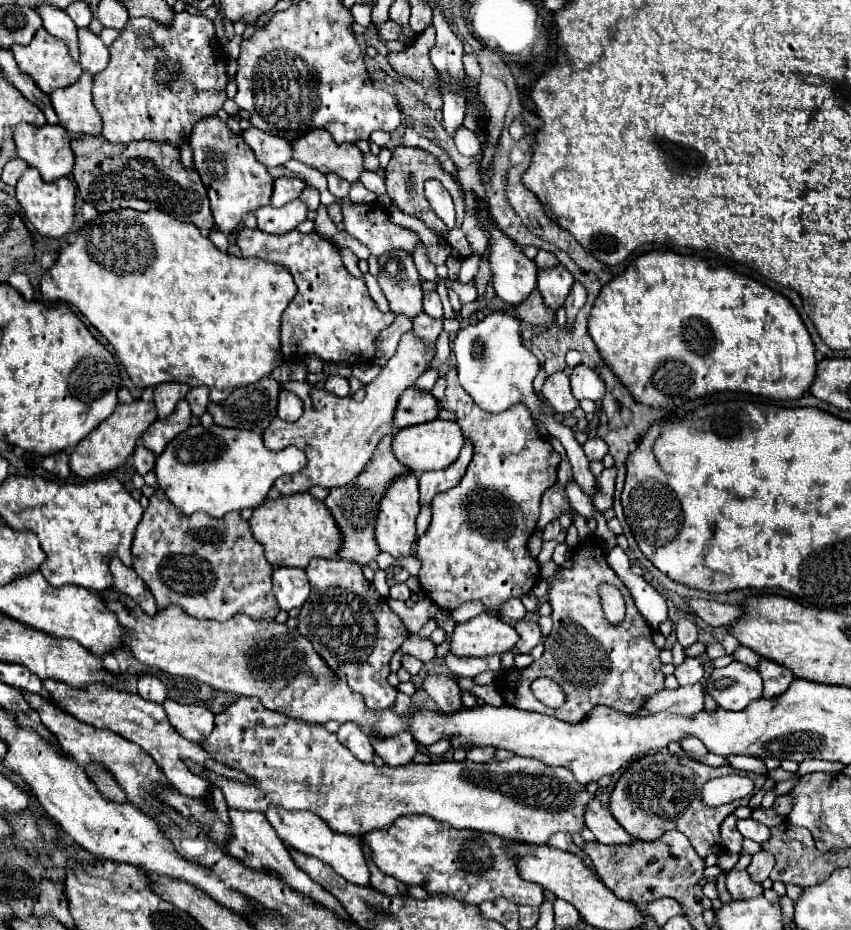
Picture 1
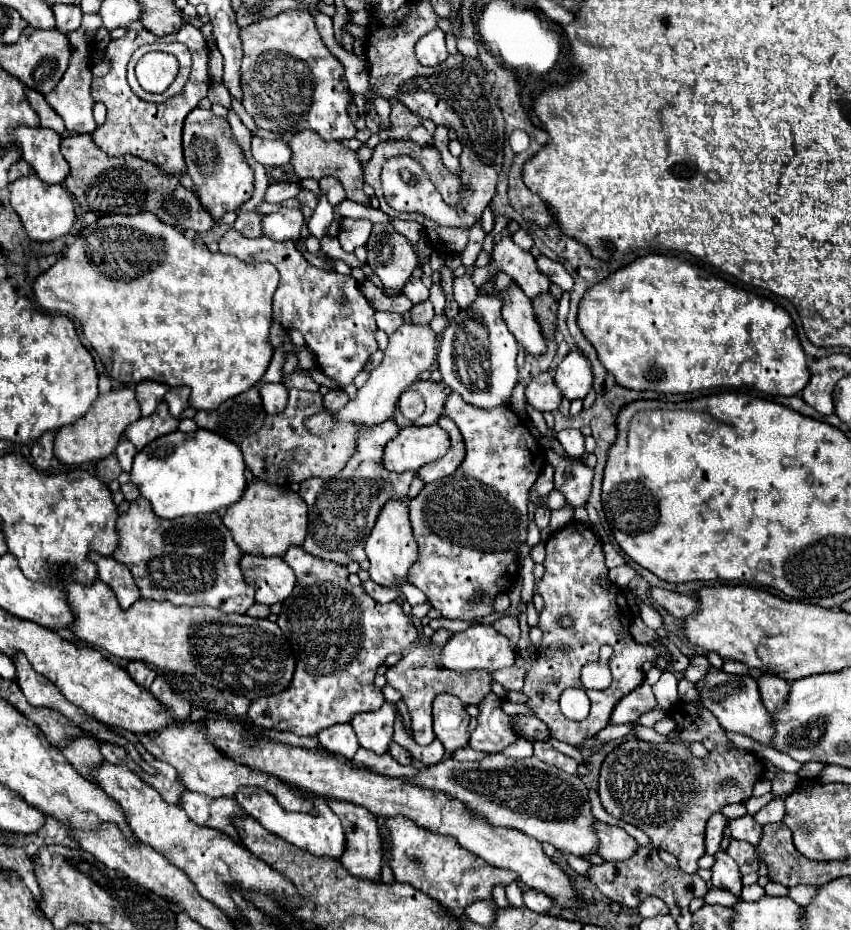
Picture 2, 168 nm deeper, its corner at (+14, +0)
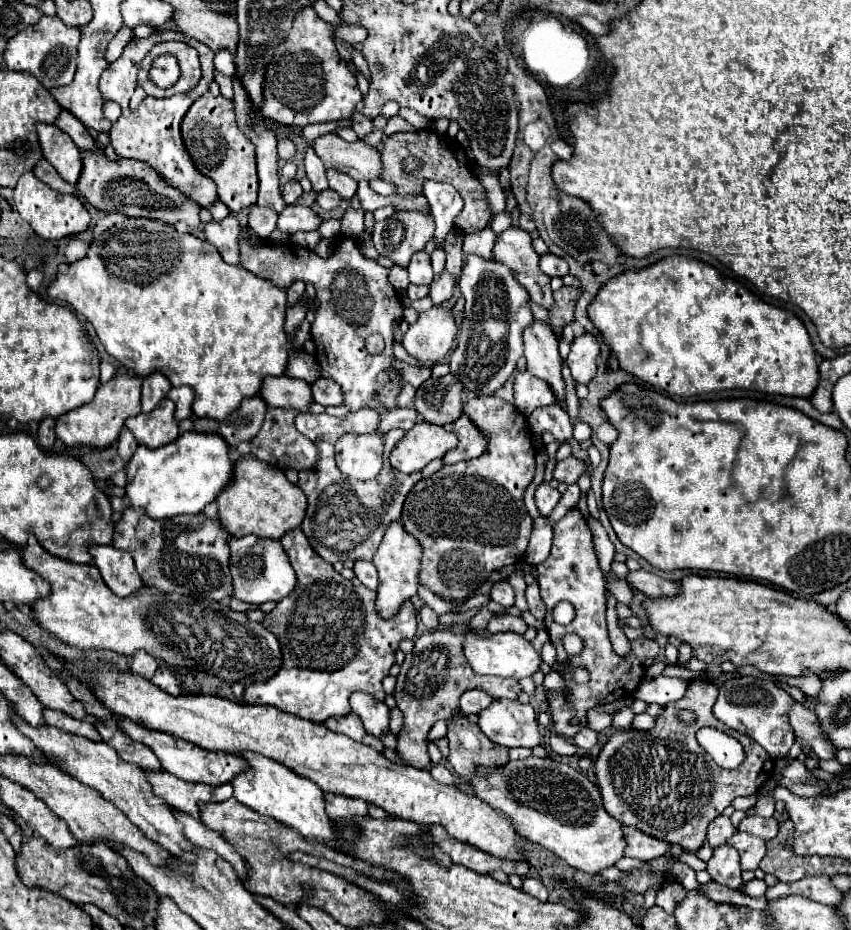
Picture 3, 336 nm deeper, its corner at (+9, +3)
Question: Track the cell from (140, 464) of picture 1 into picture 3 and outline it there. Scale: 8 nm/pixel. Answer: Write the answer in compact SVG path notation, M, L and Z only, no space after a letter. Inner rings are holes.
M124 427L122 433L120 433L120 437L118 437L118 455L120 455L124 461L130 461L130 457L132 457L134 451L136 451L136 447L138 447L138 441L136 441L134 435Z

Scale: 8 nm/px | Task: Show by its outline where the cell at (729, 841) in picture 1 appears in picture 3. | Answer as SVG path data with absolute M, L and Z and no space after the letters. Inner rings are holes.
M720 815L720 817L716 817L716 819L710 823L710 827L708 827L708 835L706 835L706 841L708 841L710 847L716 849L716 847L724 845L724 843L728 841L728 837L732 837L734 833L736 833L736 829L734 829L732 821L730 821L728 817Z

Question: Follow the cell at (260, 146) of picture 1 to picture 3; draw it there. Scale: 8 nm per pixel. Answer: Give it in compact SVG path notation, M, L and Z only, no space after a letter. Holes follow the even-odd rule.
M280 139L278 141L278 157L282 161L290 161L296 155L296 145L290 139Z

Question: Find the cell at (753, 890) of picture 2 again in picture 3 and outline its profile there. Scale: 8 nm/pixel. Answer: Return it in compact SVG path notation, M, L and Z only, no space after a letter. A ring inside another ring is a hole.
M752 879L746 883L746 893L750 897L764 897L766 893L766 883L762 879Z

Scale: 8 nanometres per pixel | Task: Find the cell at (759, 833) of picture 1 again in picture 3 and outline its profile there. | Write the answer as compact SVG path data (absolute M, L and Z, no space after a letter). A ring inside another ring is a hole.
M758 815L744 817L738 825L738 831L746 831L746 833L758 835L764 841L768 841L768 839L774 839L778 835L778 821L774 817L766 819L766 817L758 817Z

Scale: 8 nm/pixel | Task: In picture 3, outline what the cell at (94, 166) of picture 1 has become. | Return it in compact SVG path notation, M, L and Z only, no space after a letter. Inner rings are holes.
M82 151L82 175L76 183L80 195L98 211L104 213L122 213L128 217L148 217L158 223L176 225L178 221L184 221L188 227L200 225L200 207L198 203L190 201L186 195L182 195L178 189L170 187L150 165L134 159L120 159L110 161L104 151Z

